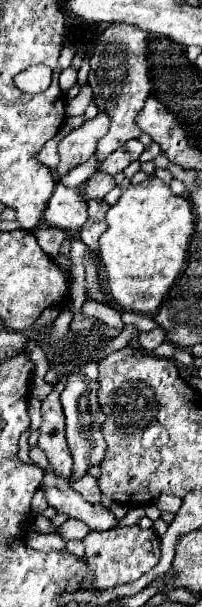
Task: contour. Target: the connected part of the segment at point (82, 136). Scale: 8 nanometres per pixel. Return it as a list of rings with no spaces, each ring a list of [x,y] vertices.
[[[98,114],[94,120],[86,120],[82,128],[72,130],[60,144],[58,144],[58,156],[60,162],[56,166],[56,174],[62,178],[66,176],[72,168],[84,164],[92,154],[98,144],[98,140],[108,132],[108,116]]]

